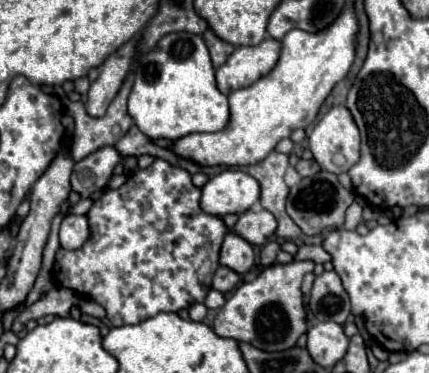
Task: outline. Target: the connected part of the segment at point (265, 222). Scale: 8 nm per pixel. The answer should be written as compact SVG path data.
M261 209L259 213L245 211L243 215L239 215L239 221L231 229L231 233L237 233L251 245L265 245L273 237L275 229L277 229L275 217L269 211Z

